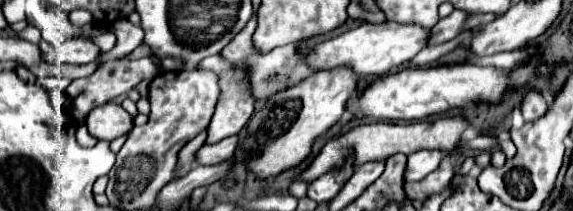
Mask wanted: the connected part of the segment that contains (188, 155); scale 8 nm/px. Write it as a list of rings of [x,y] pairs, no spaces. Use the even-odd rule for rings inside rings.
[[[204,129],[198,137],[194,137],[180,153],[178,153],[178,169],[184,169],[184,173],[180,173],[180,177],[184,177],[190,169],[192,169],[192,161],[194,161],[194,153],[206,143],[206,131],[208,129]]]

